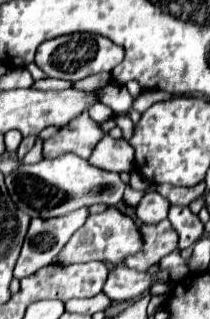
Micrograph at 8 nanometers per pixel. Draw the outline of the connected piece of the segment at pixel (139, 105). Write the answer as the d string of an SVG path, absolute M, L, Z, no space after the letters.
M142 91L142 95L134 101L134 109L136 111L140 111L140 113L144 113L148 107L152 107L154 103L158 103L158 101L166 101L166 99L170 99L172 95L170 93L166 93L166 91L162 91L162 95L160 95L160 91Z

